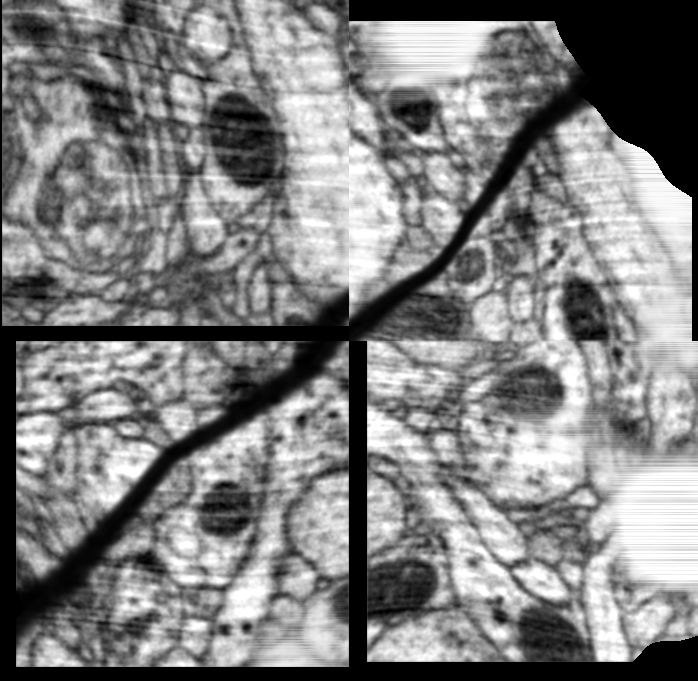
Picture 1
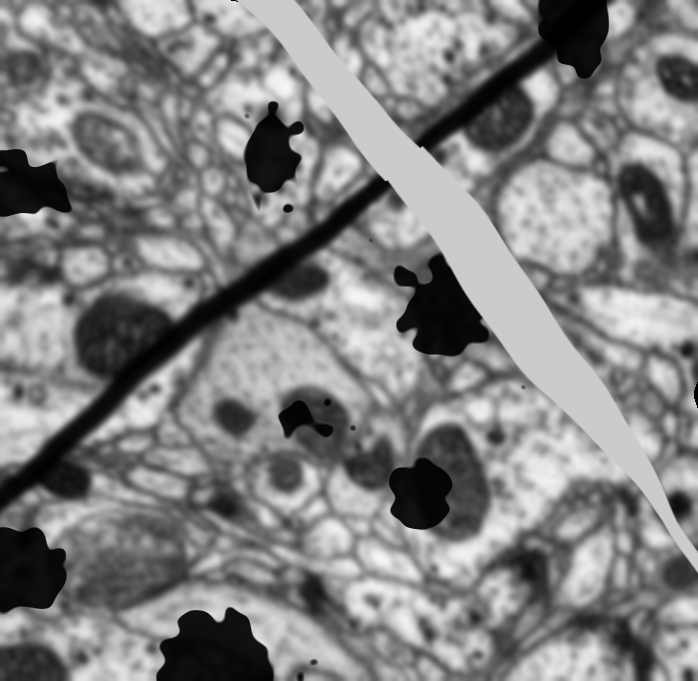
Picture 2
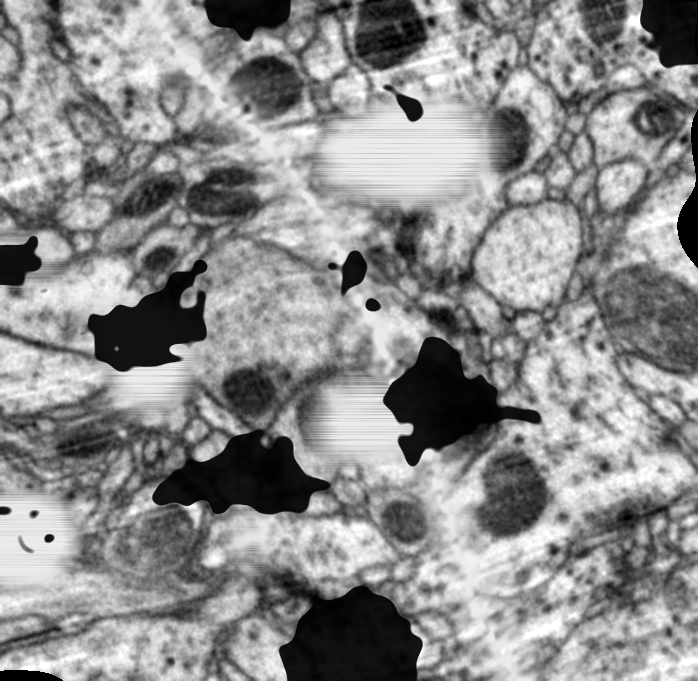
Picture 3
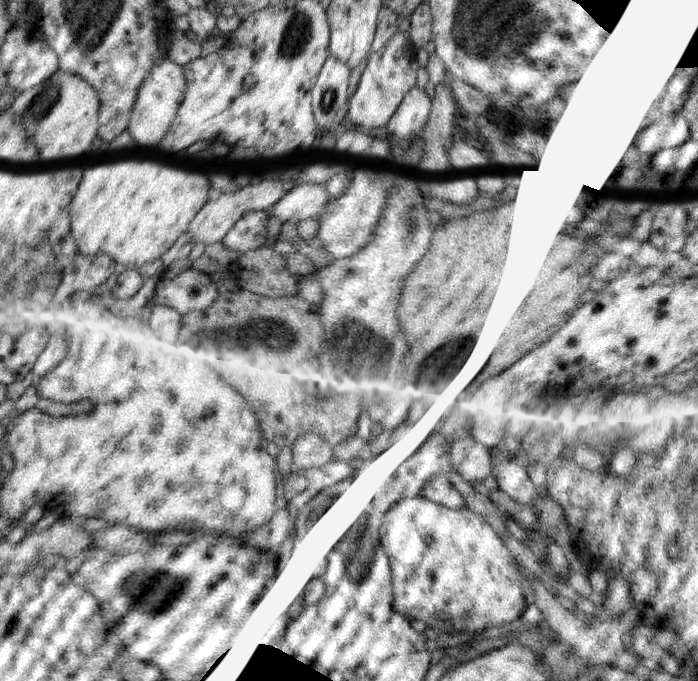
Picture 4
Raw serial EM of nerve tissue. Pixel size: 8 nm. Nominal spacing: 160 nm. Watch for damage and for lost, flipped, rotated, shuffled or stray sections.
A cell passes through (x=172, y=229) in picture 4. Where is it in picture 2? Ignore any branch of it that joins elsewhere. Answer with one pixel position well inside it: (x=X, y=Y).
(x=559, y=217)

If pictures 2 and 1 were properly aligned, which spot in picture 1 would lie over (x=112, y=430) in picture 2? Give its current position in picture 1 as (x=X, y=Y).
(x=387, y=183)

